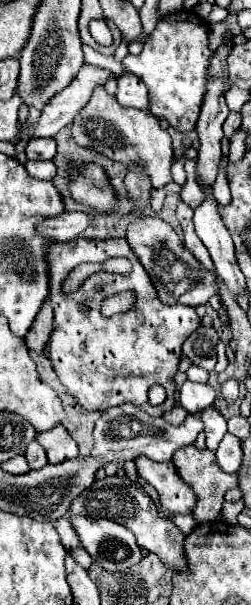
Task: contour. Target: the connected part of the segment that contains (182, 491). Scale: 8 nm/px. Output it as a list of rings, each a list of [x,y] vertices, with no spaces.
[[[133,458],[133,460],[137,464],[137,474],[159,492],[161,508],[173,514],[193,510],[195,494],[177,476],[173,462],[153,462],[151,458]]]

